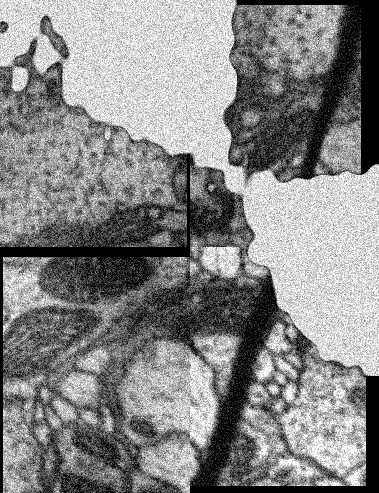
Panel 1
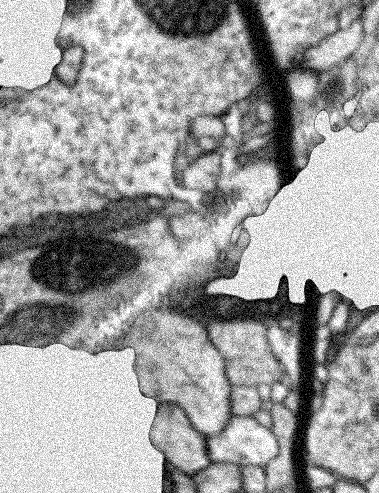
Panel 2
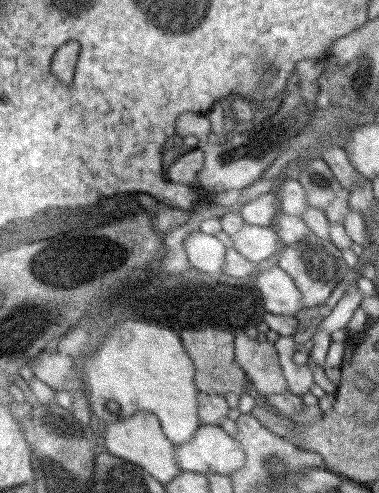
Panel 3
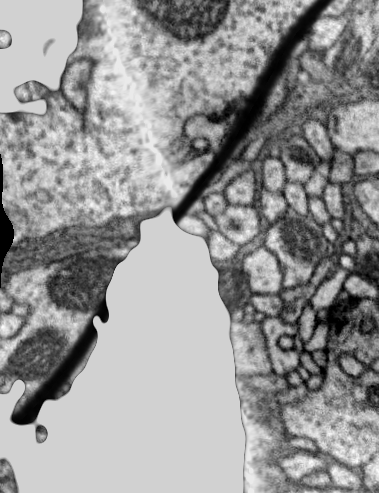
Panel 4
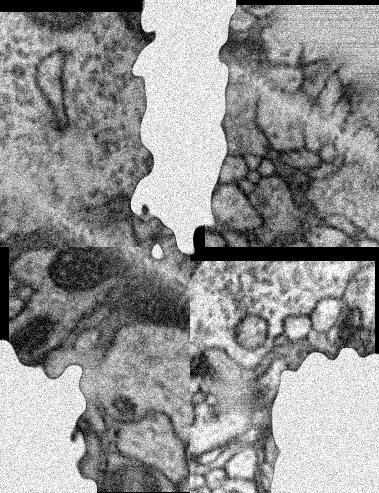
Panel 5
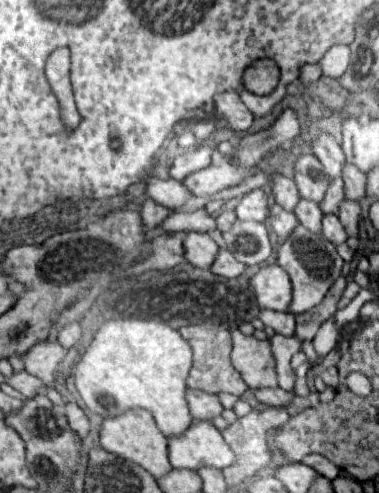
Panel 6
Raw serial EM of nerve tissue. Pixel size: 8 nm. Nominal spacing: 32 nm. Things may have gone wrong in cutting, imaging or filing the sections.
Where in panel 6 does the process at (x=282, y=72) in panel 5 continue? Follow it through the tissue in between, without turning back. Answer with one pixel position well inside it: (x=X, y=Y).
(x=283, y=323)

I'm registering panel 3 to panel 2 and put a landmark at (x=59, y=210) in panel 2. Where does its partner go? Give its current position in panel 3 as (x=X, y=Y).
(x=58, y=205)

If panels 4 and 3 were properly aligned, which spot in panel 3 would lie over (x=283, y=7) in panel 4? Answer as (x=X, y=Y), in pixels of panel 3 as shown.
(x=268, y=3)

